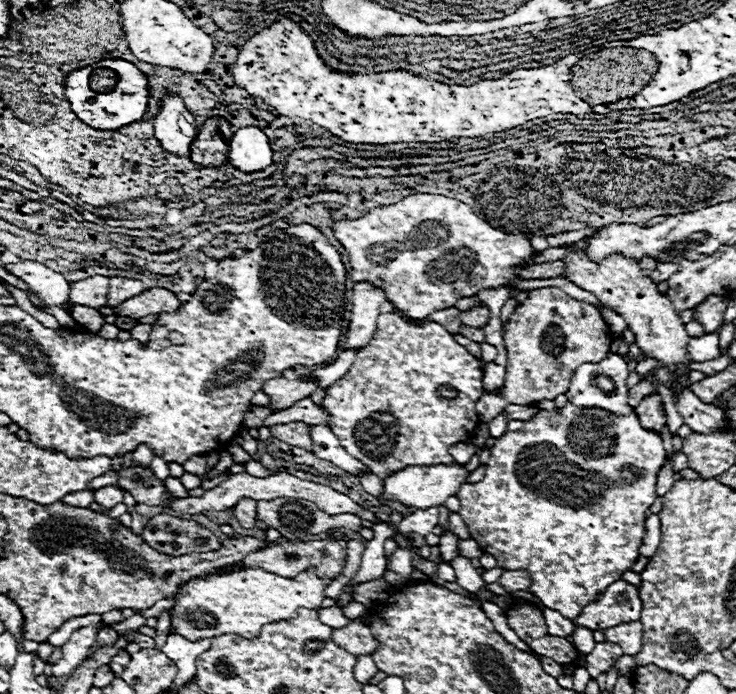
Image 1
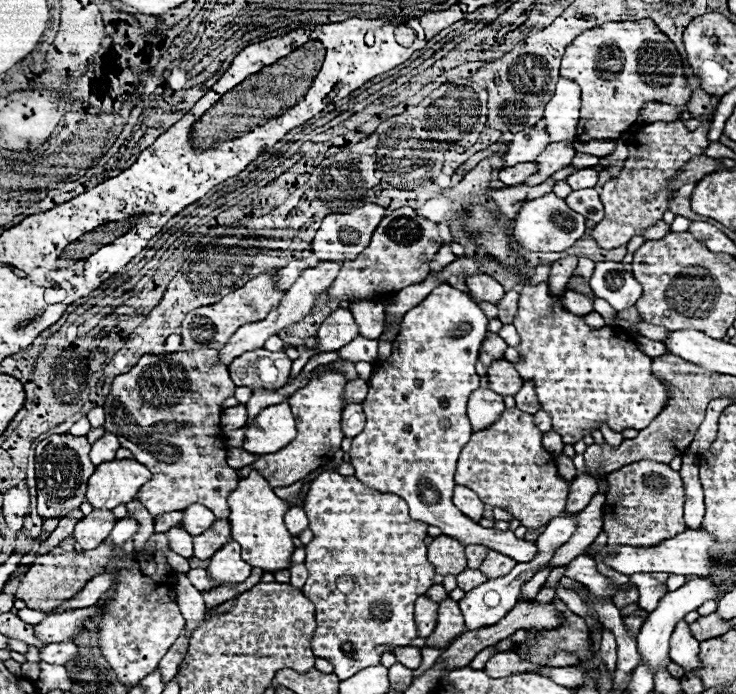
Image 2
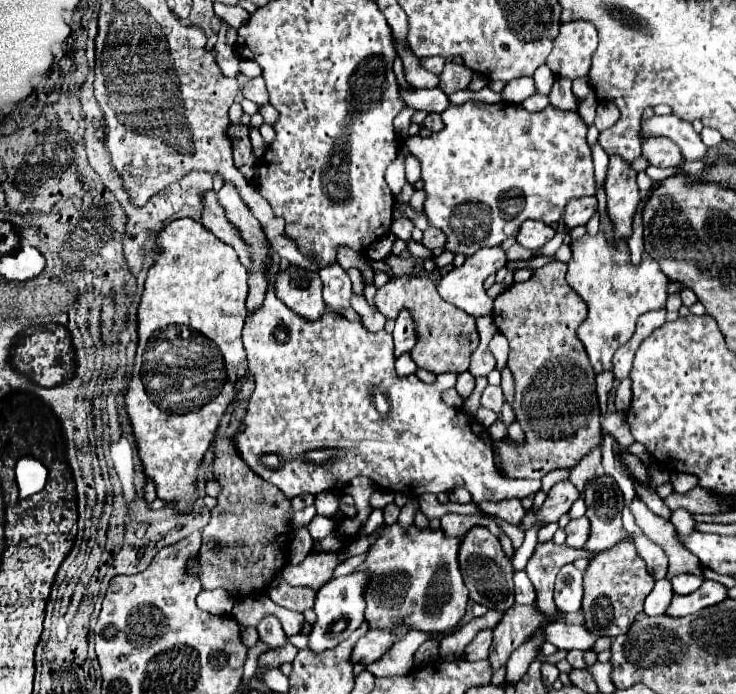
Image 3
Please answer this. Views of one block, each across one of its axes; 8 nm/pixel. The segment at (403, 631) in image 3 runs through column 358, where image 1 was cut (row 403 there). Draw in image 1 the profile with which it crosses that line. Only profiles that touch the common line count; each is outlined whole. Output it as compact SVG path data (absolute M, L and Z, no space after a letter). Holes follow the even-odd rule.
M650 394L640 402L640 406L634 406L636 416L648 426L648 430L662 430L666 426L666 412L660 394Z

